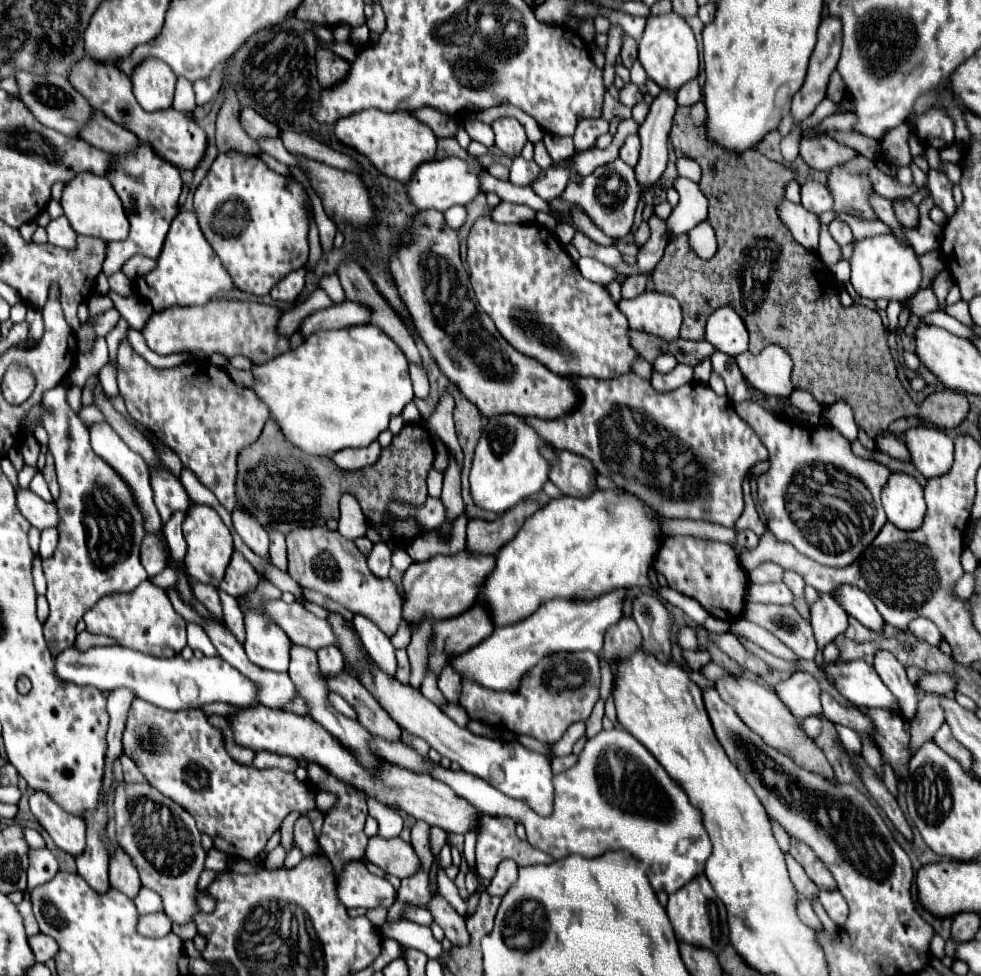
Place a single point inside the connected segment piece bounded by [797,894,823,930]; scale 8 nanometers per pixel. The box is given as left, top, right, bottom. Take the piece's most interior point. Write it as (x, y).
(804, 909)

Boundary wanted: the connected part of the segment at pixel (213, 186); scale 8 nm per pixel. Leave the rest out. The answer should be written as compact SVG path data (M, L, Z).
M219 154L205 180L195 190L193 202L203 236L221 258L225 270L239 290L255 296L265 296L277 284L277 280L307 264L307 232L311 218L311 214L305 210L307 194L297 180L275 174L259 158L243 154Z

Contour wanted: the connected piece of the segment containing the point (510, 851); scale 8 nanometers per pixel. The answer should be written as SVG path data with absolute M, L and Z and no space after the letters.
M481 816L481 832L477 834L477 872L483 880L491 880L497 872L501 860L515 860L519 866L533 866L533 864L551 864L553 858L533 846L527 840L519 840L515 834L515 822L507 816Z

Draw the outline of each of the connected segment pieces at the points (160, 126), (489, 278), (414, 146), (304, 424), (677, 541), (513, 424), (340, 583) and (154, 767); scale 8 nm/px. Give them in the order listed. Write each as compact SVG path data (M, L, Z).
M85 56L73 66L73 70L69 70L67 80L79 94L83 94L89 100L89 104L95 110L101 110L107 118L111 118L119 126L129 128L141 142L149 142L153 150L157 150L157 154L169 160L173 166L183 170L195 170L201 164L207 150L205 130L201 130L201 126L193 118L189 118L185 112L179 112L175 108L169 108L163 112L143 110L139 102L133 98L133 86L129 76L121 72L121 68L113 64L101 64Z
M483 216L471 228L467 246L467 264L475 296L501 336L517 352L537 358L537 362L559 376L585 374L615 378L631 372L631 362L637 360L637 354L633 354L633 348L629 346L627 318L619 312L601 284L589 282L579 274L575 262L549 230L537 224L495 224L489 216Z
M377 108L361 110L347 118L341 118L335 124L333 132L341 144L367 156L371 160L371 164L383 176L399 180L399 182L407 182L419 164L433 160L435 148L437 148L437 136L433 134L433 130L427 124L419 122L411 114L401 114L401 112L385 114Z
M367 324L309 334L299 348L275 356L269 362L253 364L251 374L255 376L253 392L269 408L271 420L277 422L285 440L309 454L331 456L343 448L369 446L387 430L389 418L401 414L403 406L413 400L407 366L407 358L399 346L381 328Z
M691 536L665 538L655 558L655 570L667 578L669 588L697 600L711 616L727 622L741 618L747 574L737 564L735 552L729 544Z
M501 414L489 418L489 424L485 426L475 448L473 466L469 472L469 490L473 502L487 512L501 514L531 494L539 494L543 484L549 480L549 464L539 456L541 446L545 446L545 440L523 424L519 416Z
M327 526L295 528L287 534L287 554L289 554L289 576L303 588L315 590L323 596L333 598L343 604L353 614L361 614L387 634L393 636L403 620L403 596L389 578L377 578L367 568L367 558L359 552L353 540L343 538L339 532Z
M137 698L129 710L129 722L123 734L123 752L137 764L139 772L151 786L185 808L195 818L201 834L207 834L213 840L213 846L229 856L233 850L235 856L253 860L265 848L267 840L281 826L289 812L295 810L305 814L315 808L317 790L313 790L313 786L307 782L299 782L295 774L277 768L259 770L255 766L235 762L225 750L223 734L207 722L203 710L189 710L189 714L169 712Z

